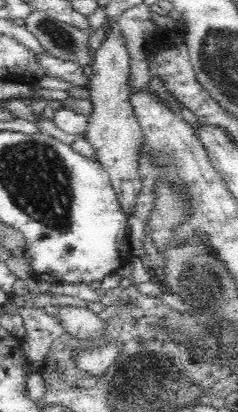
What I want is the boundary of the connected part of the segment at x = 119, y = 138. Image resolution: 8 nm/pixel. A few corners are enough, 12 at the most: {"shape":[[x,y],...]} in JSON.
{"shape":[[112,23],[93,52],[83,135],[125,214],[139,190],[141,127],[130,50]]}

